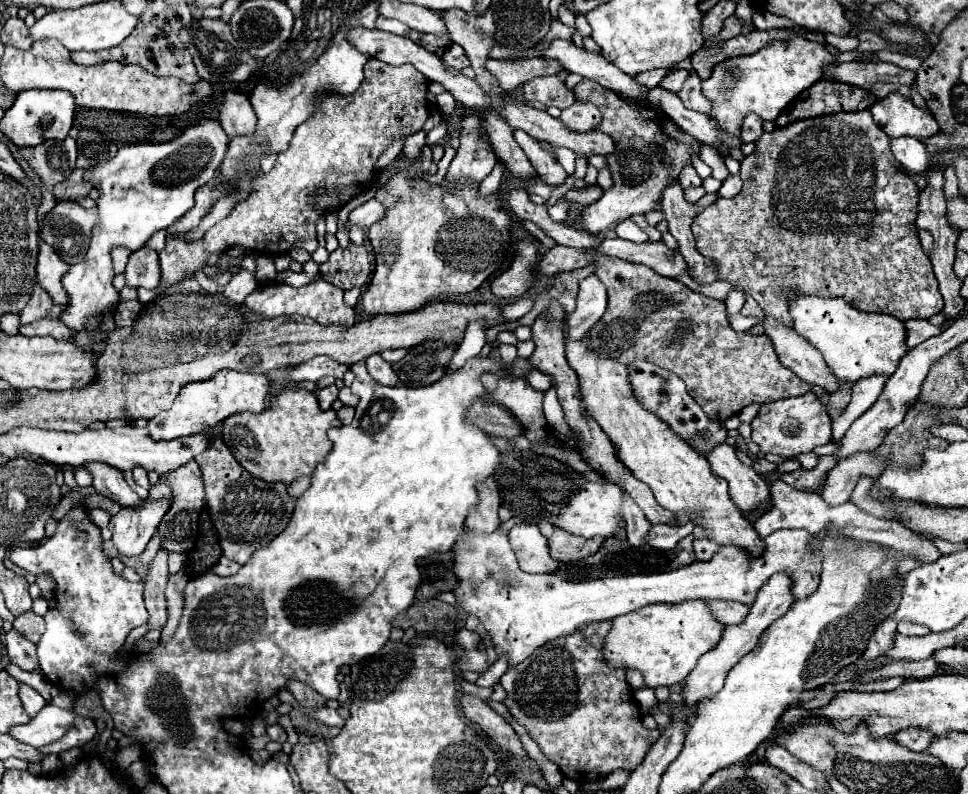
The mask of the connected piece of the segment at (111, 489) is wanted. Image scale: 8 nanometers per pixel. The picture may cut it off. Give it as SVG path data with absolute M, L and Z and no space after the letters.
M87 462L85 468L91 472L93 476L93 486L107 498L119 502L121 506L133 506L137 508L141 504L139 496L131 490L131 486L125 482L125 476L121 470L111 468L109 464L101 464L101 462Z

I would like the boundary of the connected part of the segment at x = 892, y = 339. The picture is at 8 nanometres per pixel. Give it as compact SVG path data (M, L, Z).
M801 296L791 298L791 316L793 328L813 344L837 378L847 382L857 382L869 376L891 376L899 364L899 360L909 350L905 344L907 332L905 324L889 314L867 314L857 308L849 308L843 298L817 298L817 296Z

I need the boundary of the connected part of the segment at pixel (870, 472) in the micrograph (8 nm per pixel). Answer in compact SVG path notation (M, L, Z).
M855 454L849 458L839 460L839 464L829 472L821 498L827 506L845 504L855 488L855 482L861 474L865 476L879 476L883 472L883 458L871 454Z

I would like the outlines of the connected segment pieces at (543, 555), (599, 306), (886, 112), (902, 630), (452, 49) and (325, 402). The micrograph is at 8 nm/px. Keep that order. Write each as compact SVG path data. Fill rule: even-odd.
M521 524L509 530L511 548L519 560L519 568L527 574L549 574L559 568L559 562L549 556L547 538L533 524Z
M587 276L579 282L577 306L571 314L565 316L567 340L581 340L589 328L603 316L607 310L607 290L605 284L595 276Z
M889 92L869 110L875 124L879 124L889 138L913 136L921 140L939 132L939 124L933 114L929 110L917 108L911 98L905 98L899 92Z
M899 622L897 632L903 636L927 636L931 630L927 626L919 626L913 622Z
M451 44L451 46L445 50L445 56L443 56L443 58L445 58L447 66L457 68L457 70L461 70L461 68L469 66L469 60L467 60L467 56L465 56L463 48L459 48L459 44Z
M331 384L331 386L327 386L327 388L323 388L323 390L319 390L317 392L317 398L319 398L319 406L323 408L323 410L329 410L331 408L331 402L337 398L337 386L335 384Z

